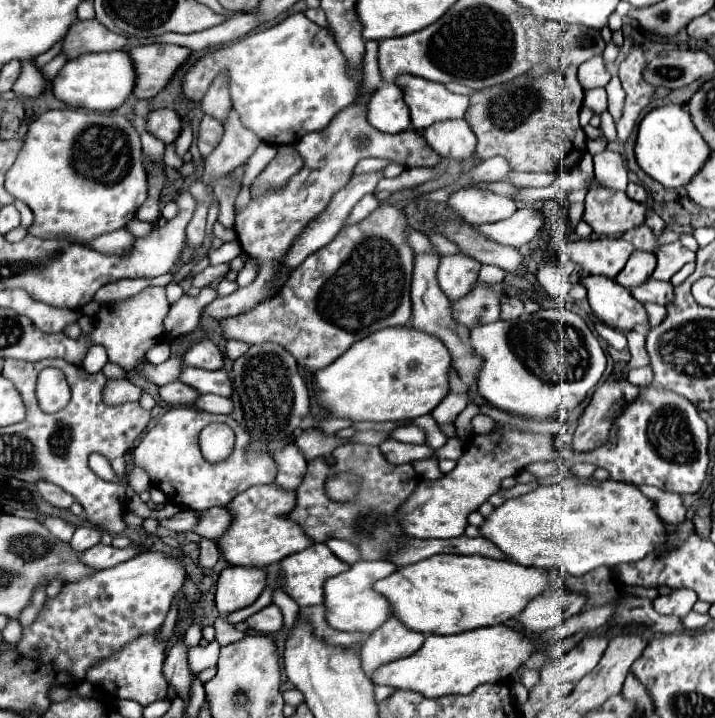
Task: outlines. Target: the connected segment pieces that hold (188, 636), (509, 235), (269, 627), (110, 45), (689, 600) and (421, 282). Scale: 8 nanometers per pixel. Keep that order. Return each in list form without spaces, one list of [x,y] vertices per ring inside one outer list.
[[[193,621],[191,623],[191,627],[187,629],[187,633],[185,633],[185,641],[187,641],[187,647],[193,647],[193,645],[199,645],[199,641],[201,641],[201,631],[203,631],[203,625],[201,623],[197,623],[197,621]]]
[[[517,209],[509,219],[481,225],[479,231],[491,241],[507,247],[521,247],[529,243],[545,227],[543,213],[537,209]]]
[[[269,605],[269,607],[261,609],[259,613],[255,613],[253,617],[249,617],[247,625],[249,625],[249,629],[253,629],[261,635],[275,633],[283,627],[283,613],[277,605]]]
[[[97,19],[95,21],[77,21],[67,33],[61,53],[67,57],[67,61],[71,61],[83,53],[125,49],[127,43],[129,43],[127,37],[109,31]]]
[[[677,589],[671,595],[661,595],[653,601],[653,609],[661,615],[677,615],[677,617],[685,617],[693,603],[697,601],[695,593],[691,593],[689,589]]]
[[[415,253],[415,261],[413,261],[413,283],[411,283],[411,303],[413,303],[413,327],[419,331],[425,331],[429,335],[439,337],[445,347],[451,353],[453,359],[453,367],[457,369],[457,373],[461,377],[465,375],[475,375],[479,365],[481,365],[481,357],[475,355],[471,341],[469,341],[469,329],[465,325],[455,325],[455,319],[451,319],[451,301],[445,297],[445,293],[439,289],[437,277],[435,277],[435,269],[439,265],[439,255],[435,253]]]

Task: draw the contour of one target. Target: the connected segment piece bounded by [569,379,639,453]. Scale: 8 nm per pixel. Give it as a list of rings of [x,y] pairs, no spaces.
[[[607,379],[601,387],[597,387],[593,397],[591,397],[591,401],[589,401],[589,405],[585,407],[585,411],[581,413],[581,417],[577,421],[577,429],[573,433],[573,441],[571,441],[569,449],[575,451],[575,453],[585,453],[585,451],[593,451],[593,449],[603,447],[607,443],[609,435],[611,435],[615,419],[623,411],[623,405],[635,401],[637,393],[639,393],[639,387],[631,385],[627,379],[625,381],[611,381],[611,379]]]

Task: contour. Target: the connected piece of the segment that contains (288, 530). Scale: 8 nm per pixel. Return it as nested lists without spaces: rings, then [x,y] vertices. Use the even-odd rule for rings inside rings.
[[[277,485],[253,486],[237,495],[226,507],[233,515],[227,531],[215,539],[221,555],[229,565],[269,567],[281,559],[307,549],[313,541],[299,533],[297,525],[287,521],[287,513],[295,503],[295,493],[283,493]]]

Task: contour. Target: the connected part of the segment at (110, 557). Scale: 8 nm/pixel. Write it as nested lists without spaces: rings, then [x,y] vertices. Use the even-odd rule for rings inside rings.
[[[95,545],[83,553],[79,553],[79,561],[83,561],[83,565],[95,569],[95,571],[101,571],[101,569],[107,569],[107,567],[115,567],[131,557],[135,557],[139,553],[139,549],[135,545],[131,547],[125,547],[125,549],[117,549],[117,547],[107,547],[107,545]]]

